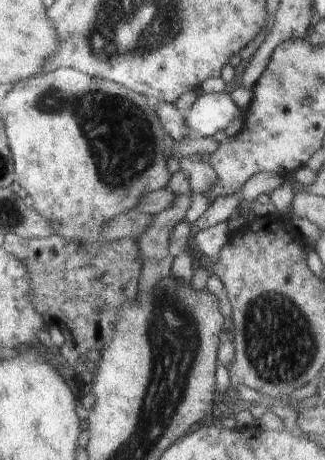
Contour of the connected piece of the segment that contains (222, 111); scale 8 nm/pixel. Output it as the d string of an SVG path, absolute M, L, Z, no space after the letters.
M230 93L201 94L189 111L183 112L188 126L203 137L226 130L242 117L243 109L233 101Z

